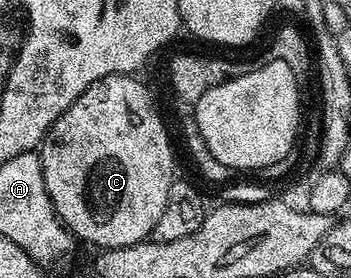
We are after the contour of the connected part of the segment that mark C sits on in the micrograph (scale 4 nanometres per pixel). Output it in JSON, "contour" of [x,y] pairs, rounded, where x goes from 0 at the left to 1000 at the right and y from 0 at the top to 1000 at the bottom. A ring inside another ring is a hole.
{"contour":[[[365,263],[302,270],[265,291],[265,306],[254,306],[254,320],[242,320],[242,335],[231,335],[231,349],[219,349],[219,363],[208,363],[174,421],[162,421],[154,450],[134,468],[108,547],[128,680],[168,791],[217,863],[239,860],[271,896],[365,888],[410,871],[427,849],[436,809],[447,809],[447,781],[470,766],[481,680],[504,644],[499,558],[487,547],[476,457],[416,306],[385,281],[396,277]]]}

